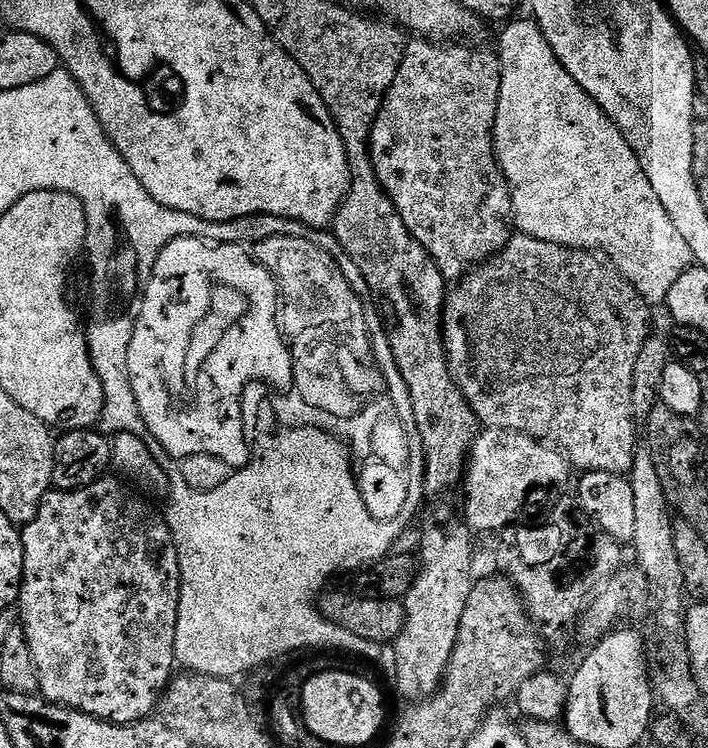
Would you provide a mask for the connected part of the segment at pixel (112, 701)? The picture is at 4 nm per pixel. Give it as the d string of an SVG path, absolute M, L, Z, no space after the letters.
M98 479L76 491L49 490L38 506L36 517L29 524L23 525L24 581L17 604L18 620L24 627L26 642L29 643L33 665L37 670L39 695L49 700L51 704L62 704L66 708L85 712L87 716L94 716L98 720L107 720L109 724L134 724L138 720L149 719L157 711L160 698L174 676L172 668L177 667L175 624L178 622L180 601L180 567L167 519L163 515L155 516L143 504L144 500L139 495L131 496L127 492L129 489L119 479L108 479Z

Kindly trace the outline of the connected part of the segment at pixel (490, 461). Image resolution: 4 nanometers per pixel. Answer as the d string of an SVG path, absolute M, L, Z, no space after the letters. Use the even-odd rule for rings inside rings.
M490 428L481 431L472 443L472 452L462 481L462 519L473 533L500 532L520 512L535 488L556 488L568 480L568 457L558 448L521 432Z

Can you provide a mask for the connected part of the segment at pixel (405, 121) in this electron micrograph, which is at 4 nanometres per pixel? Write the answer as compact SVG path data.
M416 38L413 41L413 44L411 41L404 49L398 74L384 96L384 105L381 106L378 118L372 127L370 141L372 165L376 171L377 182L384 187L384 193L392 200L408 233L427 250L432 261L438 266L438 270L444 275L445 281L459 282L471 269L497 256L514 235L512 195L500 169L500 163L496 161L496 146L492 143L500 93L500 58L493 49L491 52L488 48L471 48L468 42L433 42L428 38Z

